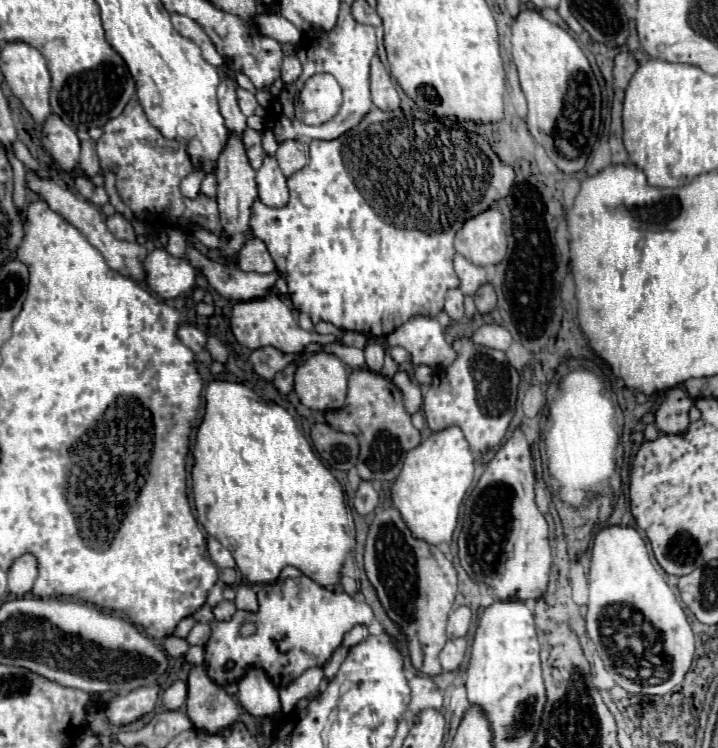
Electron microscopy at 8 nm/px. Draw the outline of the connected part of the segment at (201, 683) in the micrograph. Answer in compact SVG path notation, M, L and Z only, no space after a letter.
M192 666L188 674L188 716L198 730L218 732L238 720L238 702L210 680L204 666Z

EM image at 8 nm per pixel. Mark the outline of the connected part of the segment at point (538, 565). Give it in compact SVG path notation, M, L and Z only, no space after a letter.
M520 428L510 440L496 452L496 456L486 464L474 494L468 496L464 506L464 524L458 536L458 558L462 568L474 582L484 582L494 588L496 600L508 600L508 596L520 596L520 600L540 598L548 584L550 574L550 546L548 546L548 524L534 504L534 474L532 474L532 454L528 440Z

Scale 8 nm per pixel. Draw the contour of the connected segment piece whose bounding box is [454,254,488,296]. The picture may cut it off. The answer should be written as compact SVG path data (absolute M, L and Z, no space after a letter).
M460 254L454 256L454 268L460 278L460 290L464 296L474 296L476 290L488 282L486 270L464 260L464 256L460 256Z

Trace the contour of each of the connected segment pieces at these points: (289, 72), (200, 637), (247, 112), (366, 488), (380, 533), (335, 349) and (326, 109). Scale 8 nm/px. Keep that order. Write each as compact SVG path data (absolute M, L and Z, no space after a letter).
M284 56L284 64L282 64L282 80L284 80L286 84L292 84L292 82L298 80L300 72L302 72L300 60L298 60L296 56Z
M196 622L194 628L190 630L186 642L188 642L190 646L196 646L196 644L198 644L198 646L204 646L204 644L208 642L208 632L210 632L210 626L208 626L208 624Z
M238 88L238 106L240 106L240 110L242 110L244 116L252 116L254 108L258 106L258 102L256 102L256 98L254 98L252 92Z
M360 482L356 496L354 496L354 510L360 516L370 516L378 504L378 492L372 488L370 482Z
M386 508L382 512L376 512L374 518L372 518L368 540L366 540L366 550L364 550L364 570L366 570L366 576L368 576L370 584L376 588L378 600L384 606L388 618L406 636L410 656L414 656L414 648L422 648L424 660L422 660L420 672L426 674L426 676L442 674L438 654L446 644L446 634L444 634L446 618L448 618L448 612L450 612L450 608L454 604L454 596L456 596L456 570L454 570L452 562L446 560L446 556L436 546L426 544L424 540L412 538L412 534L406 528L404 520L400 518L398 510L396 508Z
M326 344L324 350L336 354L344 364L348 364L354 370L356 368L368 368L366 362L364 362L364 352L358 350L358 348L348 348L348 346L342 346L342 344Z
M316 74L304 82L304 88L300 90L298 102L298 120L318 126L326 120L330 120L340 102L340 86L330 74Z

